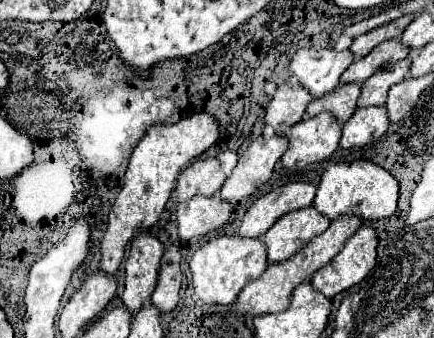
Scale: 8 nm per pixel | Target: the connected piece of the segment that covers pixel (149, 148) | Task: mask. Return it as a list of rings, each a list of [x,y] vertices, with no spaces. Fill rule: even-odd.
[[[207,111],[191,113],[173,125],[153,125],[151,129],[147,129],[145,137],[131,153],[123,189],[117,195],[109,213],[107,231],[101,241],[101,269],[105,273],[113,275],[119,269],[129,239],[133,239],[135,235],[143,233],[153,223],[157,223],[161,211],[165,209],[167,199],[171,197],[171,191],[175,187],[181,169],[187,167],[193,159],[197,159],[201,153],[205,153],[217,141],[217,137],[219,137],[219,121]]]

